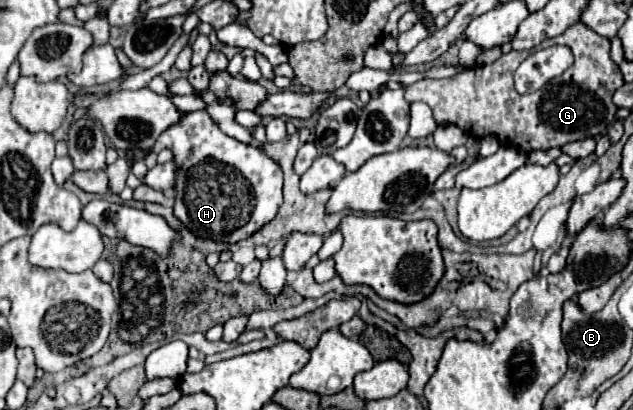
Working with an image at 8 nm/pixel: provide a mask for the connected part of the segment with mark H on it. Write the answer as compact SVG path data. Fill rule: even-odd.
M206 110L182 112L180 120L170 128L166 128L156 140L156 152L160 152L162 148L170 148L174 152L174 162L178 166L178 178L174 186L176 190L174 214L200 238L212 238L226 244L238 242L254 234L258 226L270 222L270 218L274 218L274 212L278 212L278 206L282 206L282 168L274 160L266 158L266 154L258 146L242 144L236 138L226 136L212 122ZM238 172L250 182L252 194L250 194L250 186L246 186L246 182L238 178Z

